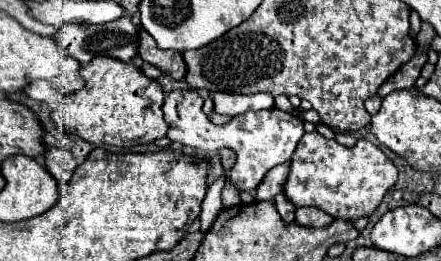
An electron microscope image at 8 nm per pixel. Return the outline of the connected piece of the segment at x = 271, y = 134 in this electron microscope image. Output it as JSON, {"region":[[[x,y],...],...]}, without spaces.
{"region":[[[193,89],[171,91],[165,97],[163,113],[165,113],[165,121],[169,125],[167,137],[171,141],[177,141],[187,147],[203,149],[209,153],[219,153],[221,149],[235,151],[237,159],[235,159],[235,165],[229,169],[229,179],[239,191],[255,191],[269,169],[291,159],[299,139],[305,133],[303,121],[297,115],[285,113],[277,107],[237,115],[227,125],[213,125],[209,121],[209,117],[203,113],[201,95]]]}

